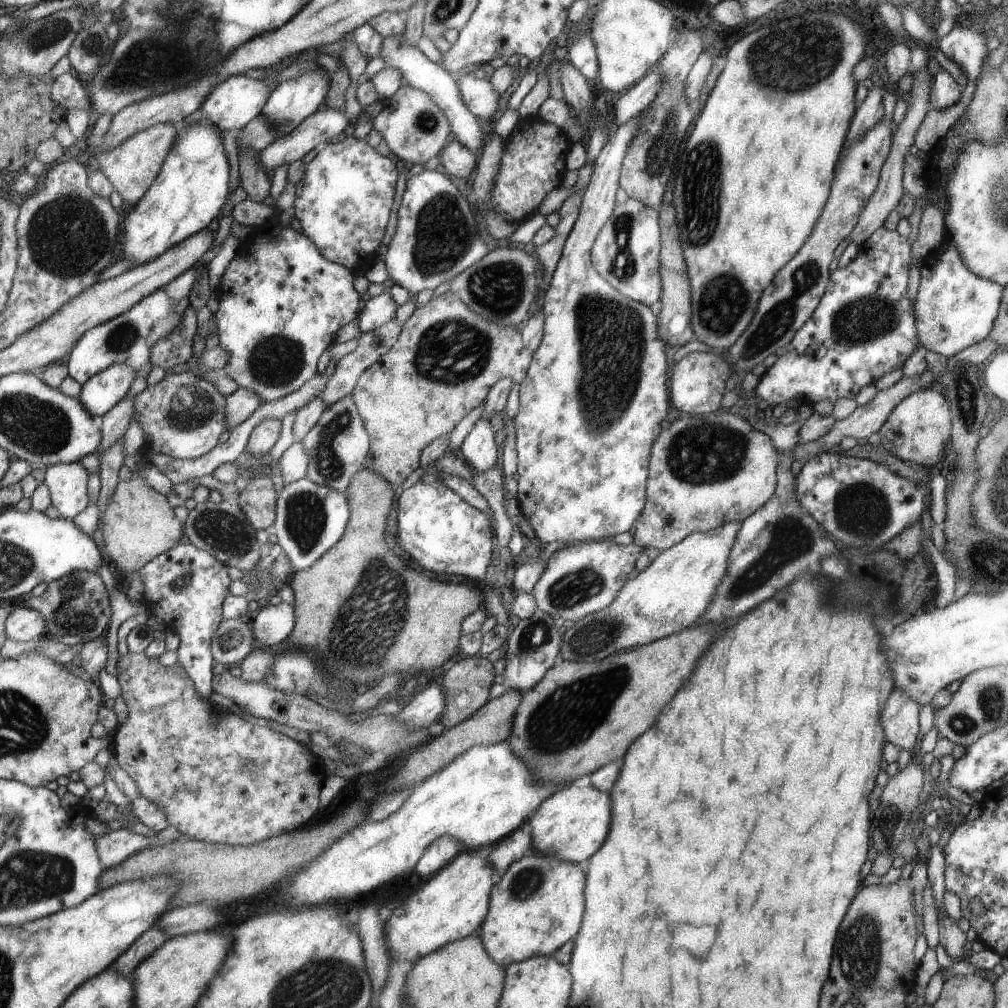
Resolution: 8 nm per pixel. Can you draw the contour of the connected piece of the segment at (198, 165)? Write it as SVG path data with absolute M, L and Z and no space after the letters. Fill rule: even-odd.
M190 116L178 125L176 142L161 168L160 174L154 179L153 186L146 191L145 196L128 212L124 218L124 238L119 250L119 257L124 257L132 263L132 267L149 263L170 247L176 246L192 234L205 229L218 214L230 192L230 164L224 154L224 144L220 130L216 126L204 126L200 122L190 122Z

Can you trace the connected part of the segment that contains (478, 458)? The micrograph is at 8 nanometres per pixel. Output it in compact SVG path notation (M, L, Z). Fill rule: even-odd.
M478 419L461 446L466 462L470 463L477 474L488 472L498 462L498 446L490 421Z

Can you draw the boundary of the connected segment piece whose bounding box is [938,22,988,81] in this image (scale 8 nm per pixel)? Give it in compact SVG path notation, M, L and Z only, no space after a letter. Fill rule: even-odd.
M956 22L952 30L950 30L946 36L940 38L939 42L938 50L942 51L946 56L954 59L963 68L968 80L974 81L979 78L982 65L985 62L986 56L988 56L988 50L986 47L987 37L985 32L978 33L968 28L966 22L962 25Z

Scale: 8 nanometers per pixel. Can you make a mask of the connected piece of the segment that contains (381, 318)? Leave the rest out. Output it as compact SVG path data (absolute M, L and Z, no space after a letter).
M388 291L371 297L368 302L362 304L361 312L356 319L360 334L374 330L392 320L398 307Z

